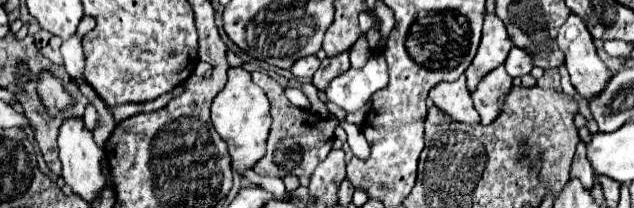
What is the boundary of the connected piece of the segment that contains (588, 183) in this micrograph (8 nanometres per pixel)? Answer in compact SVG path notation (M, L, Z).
M584 142L578 144L574 160L572 160L572 170L570 170L570 182L572 180L580 180L584 184L586 190L592 190L594 186L594 174L590 168L590 162L586 160L586 150L584 150Z

